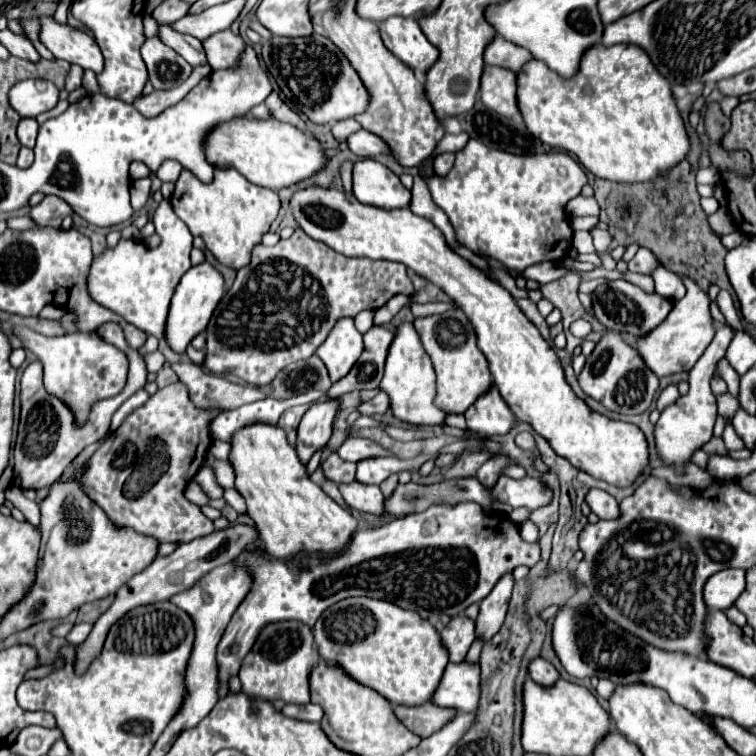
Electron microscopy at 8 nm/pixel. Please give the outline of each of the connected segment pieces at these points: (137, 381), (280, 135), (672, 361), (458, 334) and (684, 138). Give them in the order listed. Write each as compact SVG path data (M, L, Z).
M106 322L97 328L97 333L104 342L116 346L118 350L122 350L128 358L130 370L128 370L128 382L124 386L124 390L118 396L94 402L90 406L90 414L86 422L78 422L72 408L68 404L64 404L60 398L52 396L46 392L44 384L42 384L42 364L36 360L32 362L22 376L22 390L20 390L20 400L22 400L22 416L20 416L20 426L18 426L18 438L16 438L16 446L14 446L14 478L12 484L26 490L40 490L48 484L52 484L54 480L58 480L58 476L62 474L62 470L92 442L98 442L108 426L110 426L110 418L116 412L116 408L130 398L136 390L144 388L146 384L146 366L142 356L132 350L122 334L122 328L116 322Z
M246 116L216 124L206 134L202 146L206 162L214 168L234 168L252 184L272 190L294 186L300 180L306 180L308 176L316 174L328 160L322 154L320 144L294 126L278 120L258 120Z
M680 276L686 286L686 296L678 300L668 314L668 318L644 338L638 338L638 352L644 358L646 366L658 376L670 376L678 372L690 372L694 362L704 354L708 344L714 338L714 320L708 312L708 294L690 278Z
M450 310L440 316L428 316L414 320L414 328L420 334L424 352L430 356L434 372L436 372L436 404L446 414L464 414L468 406L472 406L480 394L486 394L492 386L492 374L488 370L488 362L480 348L476 346L476 332L468 320L468 316L460 310Z
M594 44L584 50L578 72L572 78L562 78L548 70L544 62L530 60L516 72L516 104L526 130L534 138L574 154L578 162L598 178L614 182L650 182L668 170L668 166L676 166L676 162L684 160L690 150L686 122L672 100L670 82L660 78L660 72L654 70L652 62L648 62L648 54L644 54L640 46Z

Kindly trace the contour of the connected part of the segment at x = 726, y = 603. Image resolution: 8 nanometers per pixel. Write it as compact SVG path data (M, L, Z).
M740 568L716 572L704 584L704 604L708 610L726 610L744 592L744 584L744 570Z

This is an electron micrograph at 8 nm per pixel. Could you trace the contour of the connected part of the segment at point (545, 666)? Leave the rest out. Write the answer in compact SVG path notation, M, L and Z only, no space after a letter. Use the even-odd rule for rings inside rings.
M534 658L530 664L528 664L528 674L534 682L542 684L542 686L548 686L552 682L556 682L556 678L560 678L560 674L556 672L556 668L546 662L544 658Z

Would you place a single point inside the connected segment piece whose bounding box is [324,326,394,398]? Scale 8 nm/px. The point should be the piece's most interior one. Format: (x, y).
(367, 373)

